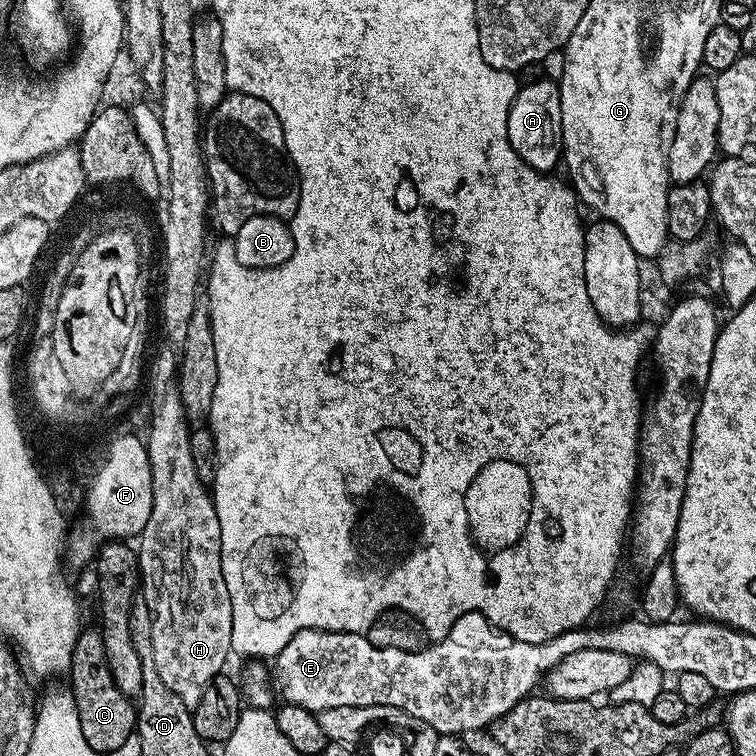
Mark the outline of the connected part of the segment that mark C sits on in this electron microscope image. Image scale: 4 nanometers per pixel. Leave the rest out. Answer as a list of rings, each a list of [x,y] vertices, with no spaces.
[[[85,627],[76,637],[71,676],[70,691],[76,700],[78,722],[82,722],[82,738],[86,738],[86,742],[98,754],[111,754],[118,750],[124,737],[133,735],[138,708],[129,697],[122,694],[122,690],[118,690],[118,686],[114,686],[114,678],[110,678],[110,670],[104,661],[102,638],[95,627]]]

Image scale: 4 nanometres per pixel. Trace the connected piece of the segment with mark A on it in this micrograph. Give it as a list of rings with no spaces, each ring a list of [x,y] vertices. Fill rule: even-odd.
[[[555,79],[536,80],[517,91],[508,111],[508,141],[510,146],[536,172],[553,171],[555,164],[562,160],[564,143],[562,142],[562,102],[560,85]]]

